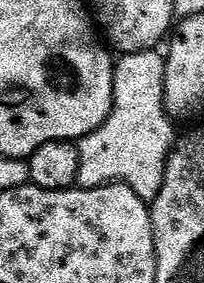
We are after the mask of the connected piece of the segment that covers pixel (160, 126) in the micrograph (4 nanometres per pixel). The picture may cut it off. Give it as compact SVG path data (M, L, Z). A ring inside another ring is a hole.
M159 50L149 52L124 52L115 60L115 85L113 86L113 108L109 118L97 130L78 141L81 154L81 170L78 187L99 188L102 184L128 184L137 198L154 202L165 182L167 156L177 139L176 125L167 114L165 106L165 70L168 61Z

